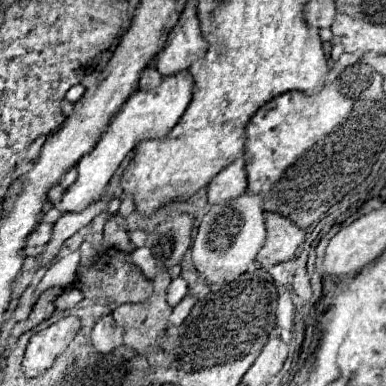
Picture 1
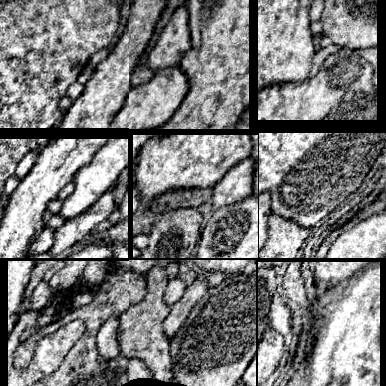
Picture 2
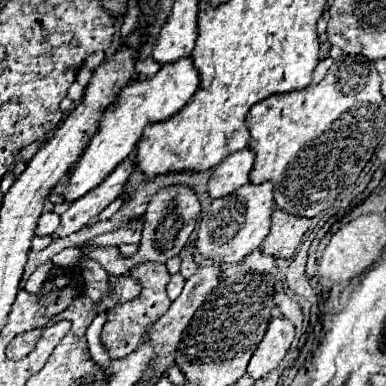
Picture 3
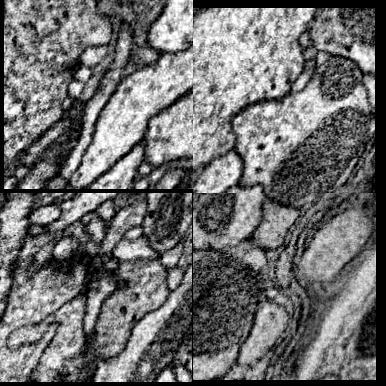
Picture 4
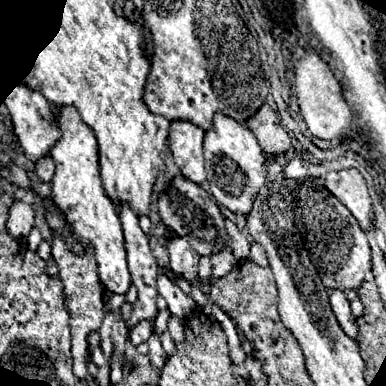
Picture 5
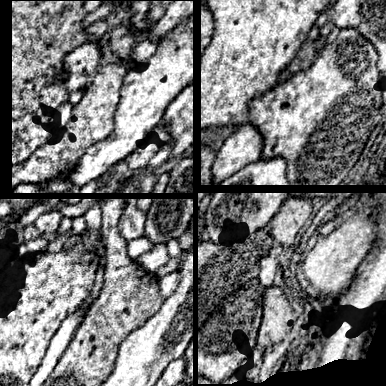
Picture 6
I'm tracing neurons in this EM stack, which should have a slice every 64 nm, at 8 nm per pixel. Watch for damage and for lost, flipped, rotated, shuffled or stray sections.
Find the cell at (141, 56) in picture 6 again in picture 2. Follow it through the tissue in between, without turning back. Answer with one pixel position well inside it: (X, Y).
(142, 75)

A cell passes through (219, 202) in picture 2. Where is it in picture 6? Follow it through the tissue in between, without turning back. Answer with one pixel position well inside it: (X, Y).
(244, 147)

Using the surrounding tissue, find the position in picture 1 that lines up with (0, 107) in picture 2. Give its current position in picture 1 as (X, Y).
(0, 109)

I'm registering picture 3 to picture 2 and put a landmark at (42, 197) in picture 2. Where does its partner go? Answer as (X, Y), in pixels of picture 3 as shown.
(43, 188)

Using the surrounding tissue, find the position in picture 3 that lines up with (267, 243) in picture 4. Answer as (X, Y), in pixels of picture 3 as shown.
(278, 249)

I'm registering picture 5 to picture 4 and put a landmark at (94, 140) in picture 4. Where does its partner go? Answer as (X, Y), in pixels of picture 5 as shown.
(98, 257)

